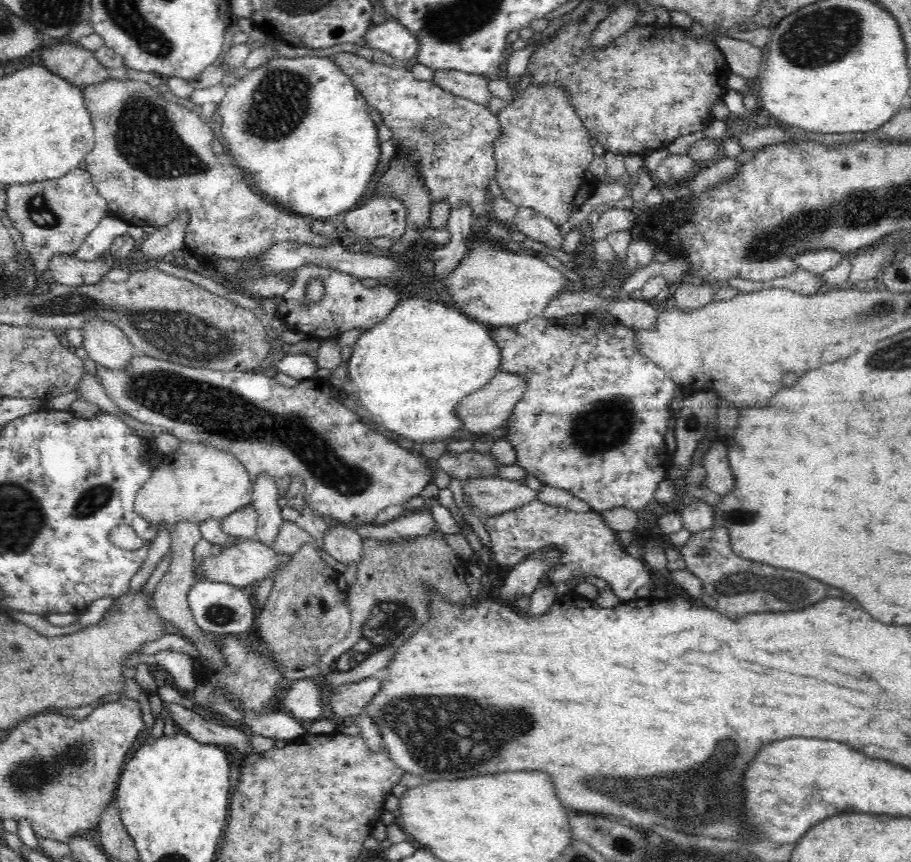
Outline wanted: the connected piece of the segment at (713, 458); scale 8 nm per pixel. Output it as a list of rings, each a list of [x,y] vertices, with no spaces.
[[[712,442],[705,454],[703,466],[706,469],[704,482],[707,487],[720,497],[730,494],[734,490],[734,476],[728,462],[728,448],[722,442]]]

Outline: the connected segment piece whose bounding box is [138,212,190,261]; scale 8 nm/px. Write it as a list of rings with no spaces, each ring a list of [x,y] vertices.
[[[182,212],[170,224],[156,228],[153,233],[145,235],[138,243],[142,259],[144,261],[152,259],[165,260],[172,256],[173,250],[183,248],[185,246],[183,240],[189,220],[189,214]]]

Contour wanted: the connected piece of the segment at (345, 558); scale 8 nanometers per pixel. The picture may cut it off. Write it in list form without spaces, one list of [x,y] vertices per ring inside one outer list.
[[[340,525],[338,527],[326,528],[324,536],[324,550],[346,566],[352,566],[354,562],[362,558],[364,542],[356,527]]]

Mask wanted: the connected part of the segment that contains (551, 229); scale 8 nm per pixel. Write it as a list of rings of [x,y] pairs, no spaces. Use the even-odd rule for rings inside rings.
[[[518,206],[516,218],[514,218],[515,229],[523,232],[527,238],[536,240],[548,248],[560,250],[564,244],[564,235],[561,227],[554,224],[549,218],[540,214],[537,210]]]

